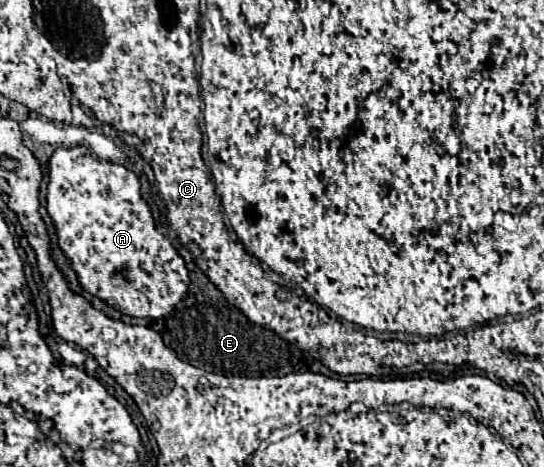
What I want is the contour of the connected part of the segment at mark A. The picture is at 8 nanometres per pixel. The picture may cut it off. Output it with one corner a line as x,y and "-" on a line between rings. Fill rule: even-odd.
85,146
59,148
49,160
49,192
47,212
57,226
59,246
71,260
79,276
79,284
109,306
135,318
161,318
185,298
189,290
189,274
183,258
173,244
157,232
151,210
141,198
139,178
121,164
99,160

